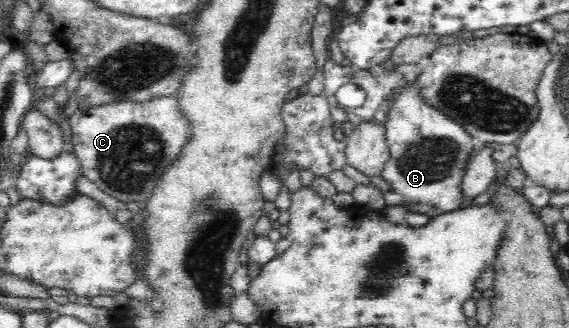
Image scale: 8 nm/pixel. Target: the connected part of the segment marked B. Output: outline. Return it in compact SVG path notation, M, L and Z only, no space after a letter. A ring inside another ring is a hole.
M418 77L406 81L399 91L391 93L391 110L385 121L385 141L390 156L381 176L391 185L392 191L403 196L402 204L385 206L380 211L393 224L407 225L405 215L408 213L422 213L434 218L441 213L459 209L459 205L465 201L461 182L466 165L472 153L475 153L472 135L424 101L420 95Z

